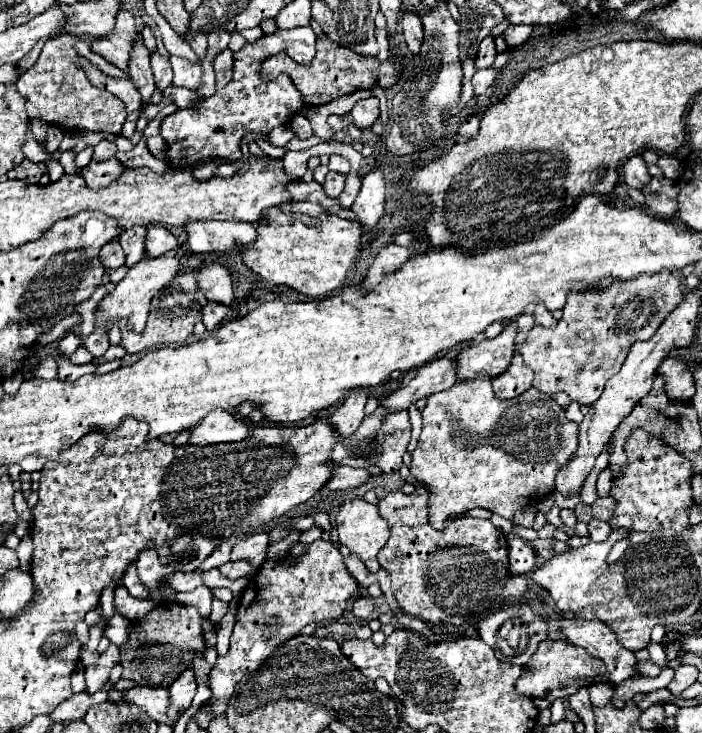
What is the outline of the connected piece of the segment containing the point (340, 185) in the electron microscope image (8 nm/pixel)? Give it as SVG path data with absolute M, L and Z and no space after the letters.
M330 171L330 173L326 175L326 181L324 181L326 193L328 193L330 197L338 197L338 195L342 193L342 189L344 189L344 181L346 181L346 175L344 175L344 173L334 173L334 171Z

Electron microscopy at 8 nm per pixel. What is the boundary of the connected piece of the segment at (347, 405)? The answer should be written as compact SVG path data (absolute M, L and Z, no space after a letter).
M354 389L342 401L342 405L332 413L330 423L336 427L340 437L352 435L360 427L360 423L364 419L366 399L368 399L368 391L366 389Z

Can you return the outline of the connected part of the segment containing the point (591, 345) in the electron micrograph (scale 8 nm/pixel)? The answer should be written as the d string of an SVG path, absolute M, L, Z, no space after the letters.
M660 271L654 275L640 275L632 281L614 281L610 289L606 291L586 291L586 293L572 293L568 295L568 303L562 309L562 319L554 329L546 327L532 327L526 341L518 345L518 351L522 353L526 365L534 371L534 387L546 395L554 395L558 391L564 391L570 395L572 401L580 405L592 405L600 391L604 391L604 383L620 371L624 359L628 357L628 351L632 343L650 339L658 327L664 323L664 319L678 307L678 303L684 299L680 279L672 271Z

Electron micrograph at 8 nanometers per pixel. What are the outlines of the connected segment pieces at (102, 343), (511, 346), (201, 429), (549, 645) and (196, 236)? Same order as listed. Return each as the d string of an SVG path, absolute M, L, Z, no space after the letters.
M168 251L166 255L162 257L144 257L140 263L136 263L128 275L124 277L124 281L120 281L114 289L112 295L104 297L102 303L98 305L98 311L96 311L96 331L82 341L82 345L94 355L94 357L100 357L106 353L106 349L110 347L108 343L108 333L104 331L104 323L118 323L122 317L132 325L132 329L136 333L142 333L144 331L144 325L146 325L146 319L148 319L148 313L150 313L150 301L152 297L164 289L182 269L182 263L180 263L180 255L176 251Z
M508 323L496 339L484 339L474 347L464 347L456 359L458 377L474 379L476 375L496 377L506 371L514 355L516 343L516 323Z
M210 411L200 423L196 423L190 429L190 445L196 447L206 447L206 445L216 445L216 443L232 443L232 441L242 441L248 435L248 421L238 419L230 411Z
M546 639L544 643L540 643L538 651L532 655L528 665L524 667L522 677L518 678L516 691L522 695L532 695L532 697L554 701L554 699L566 699L582 687L590 687L596 683L608 683L608 681L610 681L608 671L600 659L588 655L582 647L576 647L572 643Z
M198 221L184 225L188 245L194 253L224 253L252 245L256 241L256 229L250 223L232 221Z

